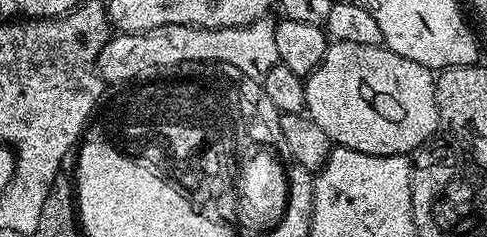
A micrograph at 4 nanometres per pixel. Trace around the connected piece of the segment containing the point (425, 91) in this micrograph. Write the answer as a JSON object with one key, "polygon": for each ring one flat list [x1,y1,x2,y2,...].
{"polygon":[[346,42,331,44,327,48,327,52,323,56,323,60,304,79,305,84,305,110,315,124,319,124,319,128,323,128,325,135,329,137,330,143,346,146,355,152,363,152,364,154,403,154,412,155,414,150,418,150,425,142,430,141,434,137,433,134,439,127,439,119,437,117,437,105,435,104,435,81,434,71,429,70,423,64,415,64,415,60,407,60,403,56,399,56,395,52,386,50,384,45,372,46,371,44,357,44,352,46]]}

